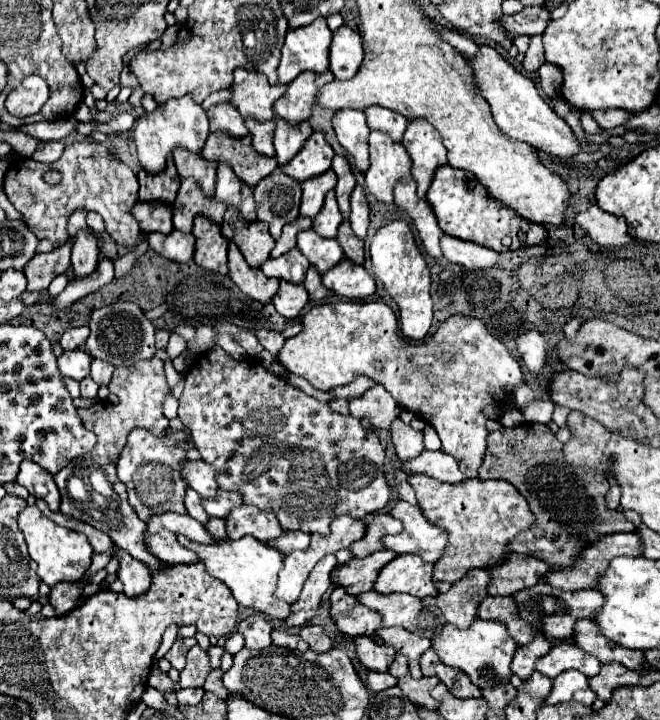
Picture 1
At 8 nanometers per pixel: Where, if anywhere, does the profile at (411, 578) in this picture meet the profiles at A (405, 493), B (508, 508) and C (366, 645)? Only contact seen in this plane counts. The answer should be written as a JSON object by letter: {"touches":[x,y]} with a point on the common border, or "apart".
{"A":"apart","B":{"touches":[433,573]},"C":"apart"}

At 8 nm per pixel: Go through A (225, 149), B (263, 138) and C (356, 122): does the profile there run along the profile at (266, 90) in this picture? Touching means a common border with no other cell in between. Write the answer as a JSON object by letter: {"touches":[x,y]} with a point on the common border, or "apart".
{"A":"apart","B":{"touches":[259,121]},"C":"apart"}

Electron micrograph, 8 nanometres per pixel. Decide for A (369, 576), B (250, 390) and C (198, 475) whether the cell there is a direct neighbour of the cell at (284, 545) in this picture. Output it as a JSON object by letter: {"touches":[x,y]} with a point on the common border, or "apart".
{"A":"apart","B":{"touches":[297,530]},"C":"apart"}

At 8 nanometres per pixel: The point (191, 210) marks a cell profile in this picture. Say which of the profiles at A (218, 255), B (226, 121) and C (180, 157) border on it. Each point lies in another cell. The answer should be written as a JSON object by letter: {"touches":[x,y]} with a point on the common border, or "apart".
{"A":{"touches":[205,218]},"B":"apart","C":{"touches":[198,186]}}

